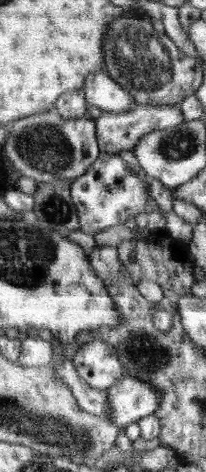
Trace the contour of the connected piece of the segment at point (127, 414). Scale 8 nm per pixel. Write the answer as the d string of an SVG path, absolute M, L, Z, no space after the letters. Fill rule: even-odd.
M125 376L107 392L110 417L119 428L155 414L162 398L162 393L156 387L130 376Z

